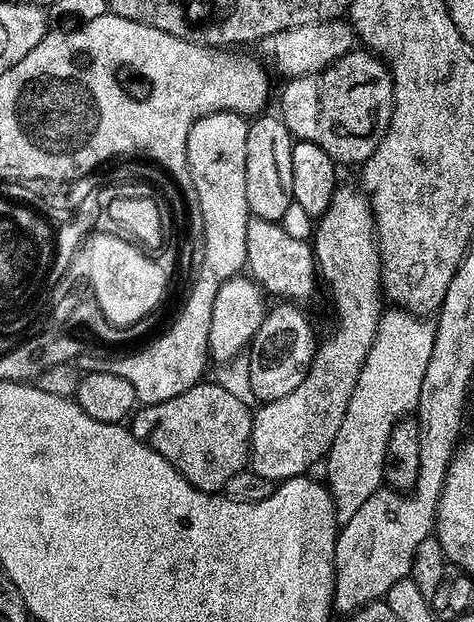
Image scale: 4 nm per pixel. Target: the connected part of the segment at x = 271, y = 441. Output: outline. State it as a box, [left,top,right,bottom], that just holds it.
[249,186,381,481]

